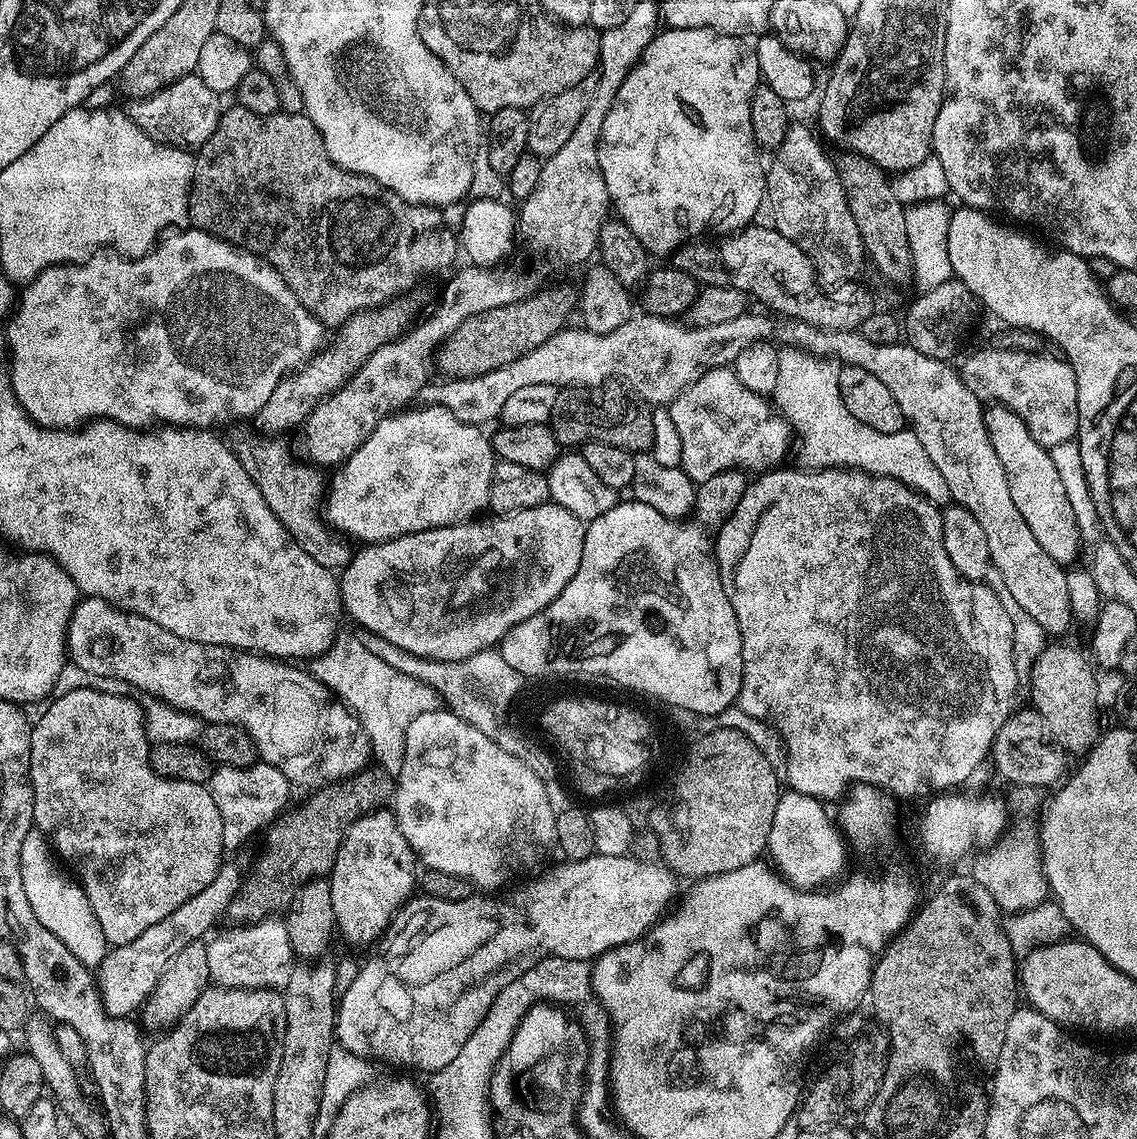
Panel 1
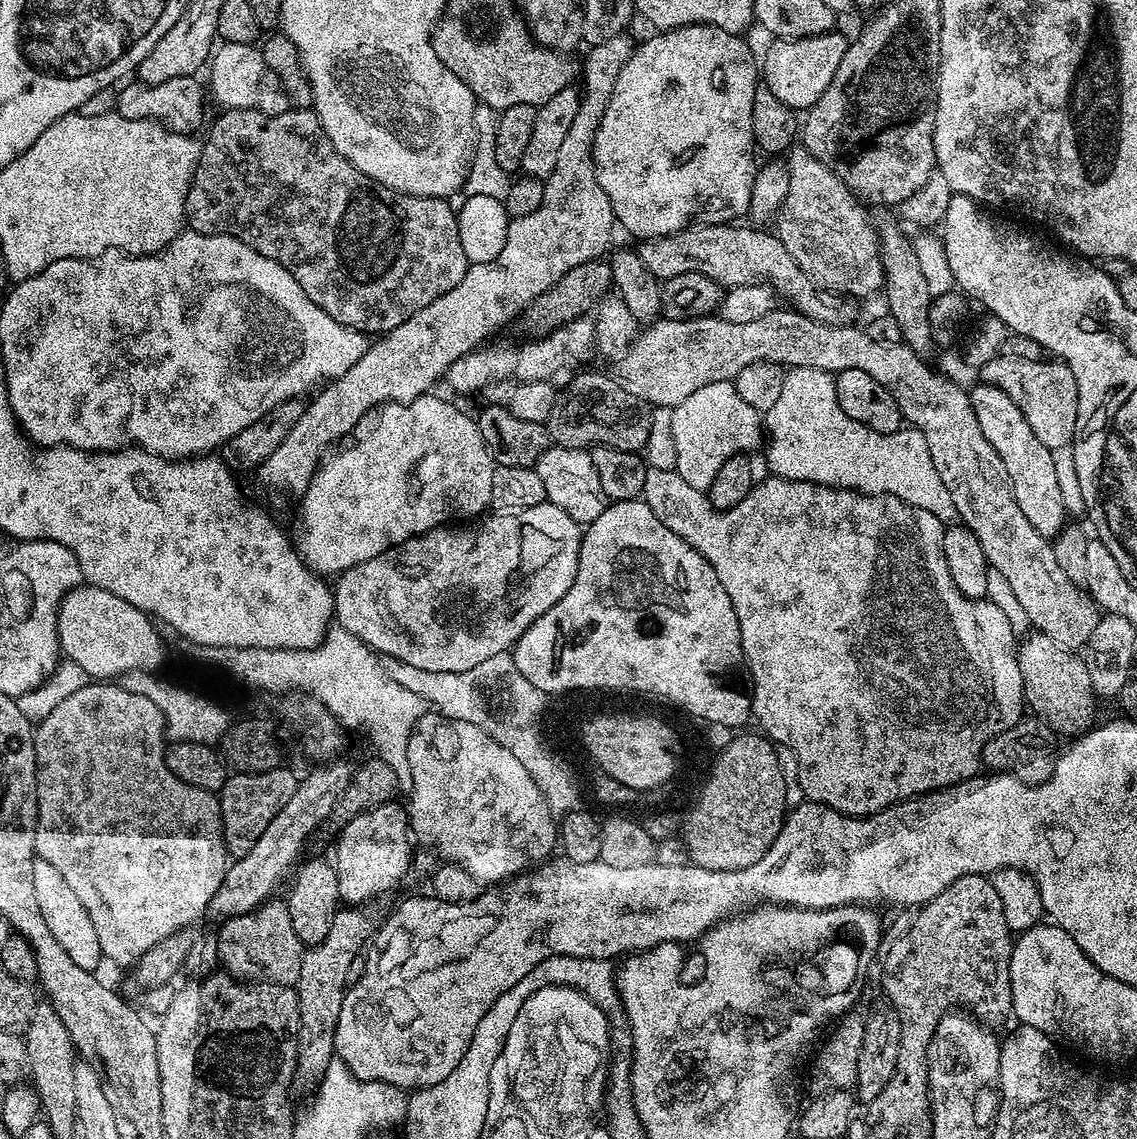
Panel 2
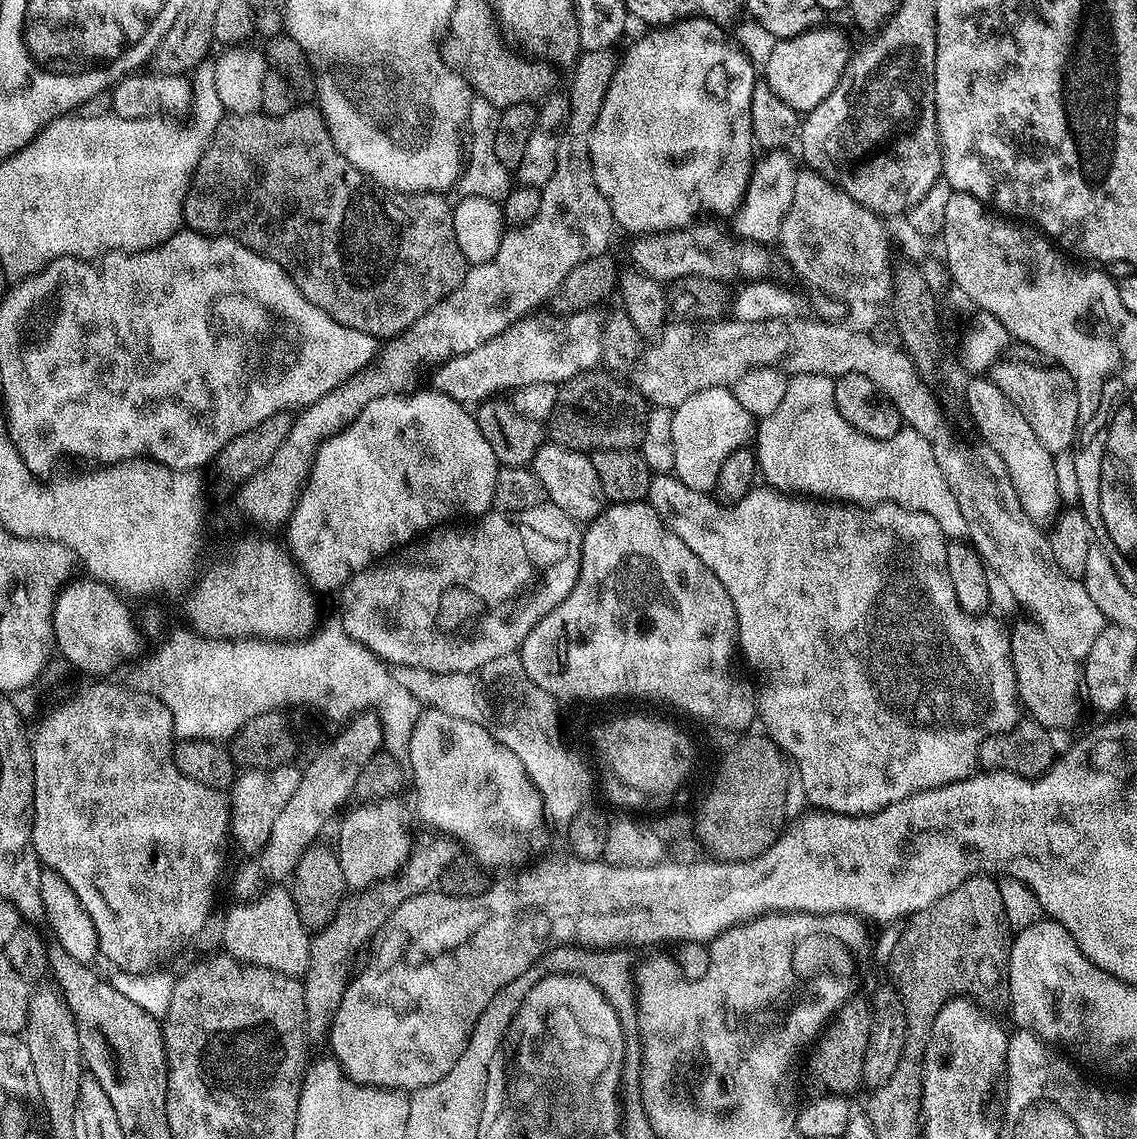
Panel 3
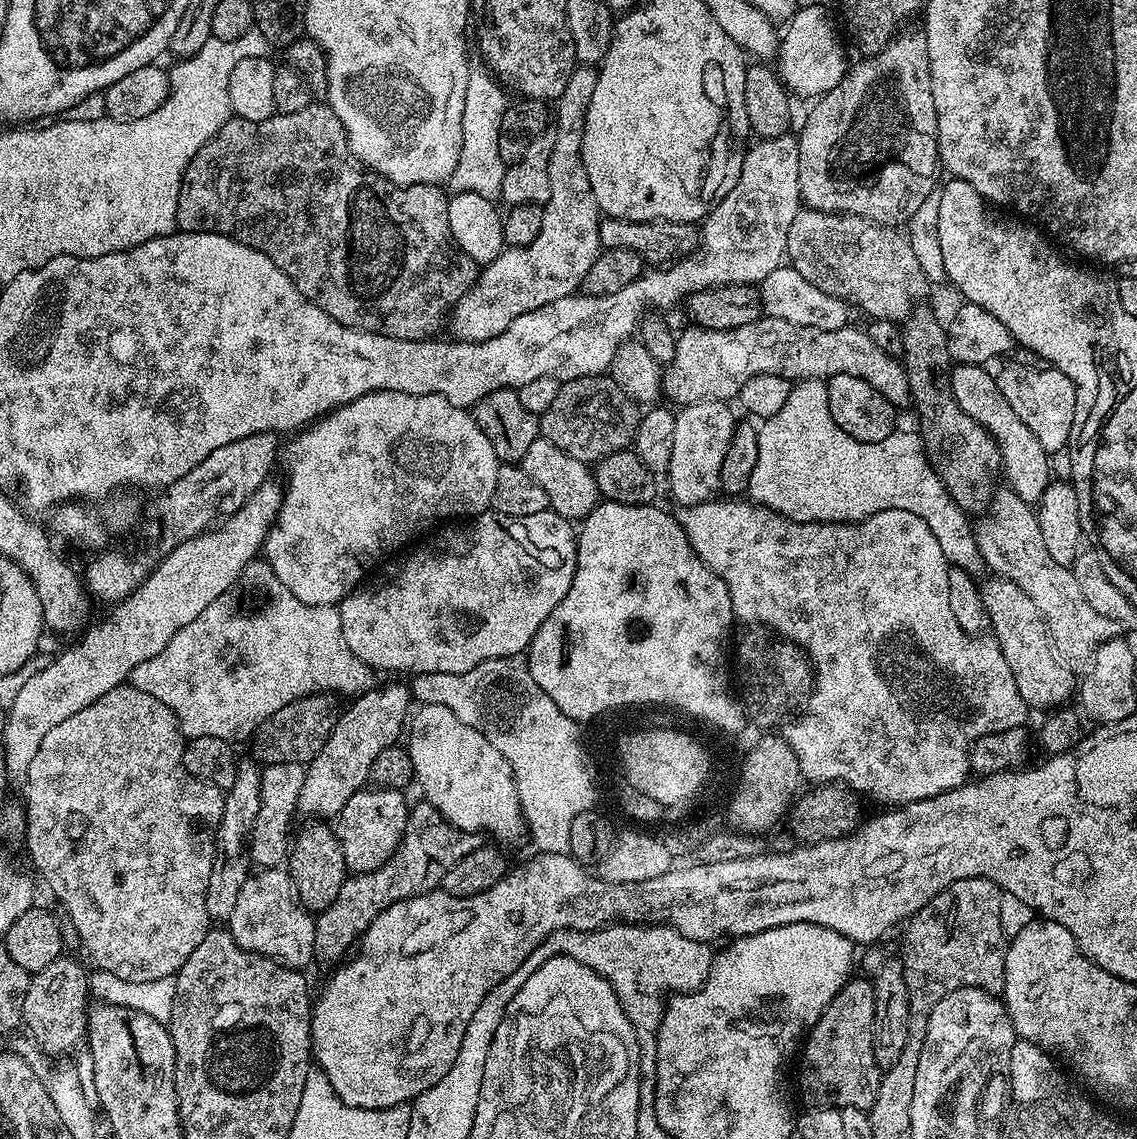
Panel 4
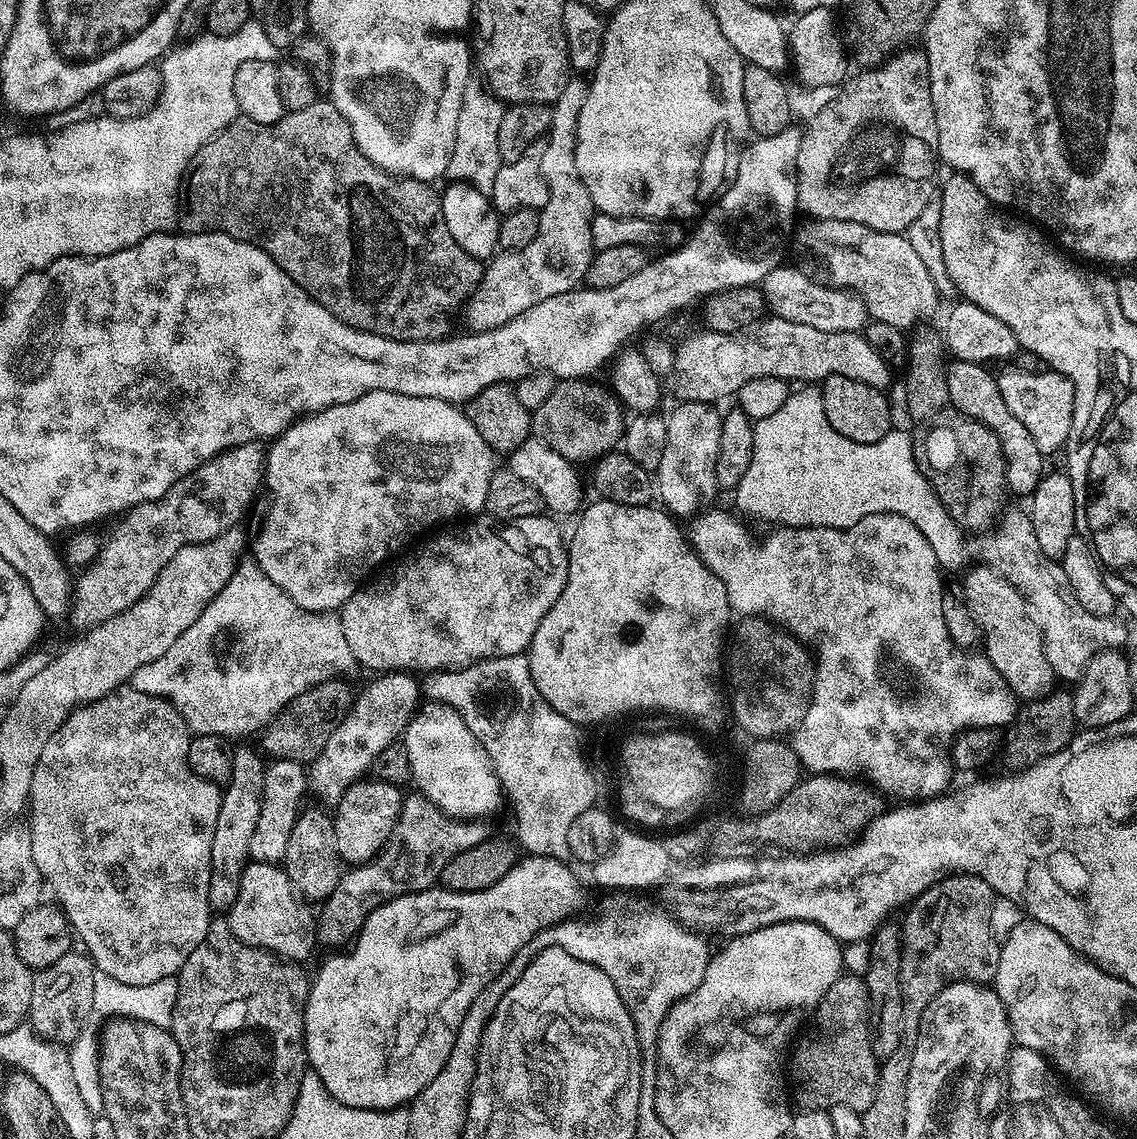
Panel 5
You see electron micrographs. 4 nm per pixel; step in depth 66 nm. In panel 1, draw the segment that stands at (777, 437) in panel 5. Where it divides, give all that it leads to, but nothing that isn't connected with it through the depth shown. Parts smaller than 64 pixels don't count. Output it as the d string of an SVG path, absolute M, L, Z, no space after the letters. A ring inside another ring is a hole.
M786 350L780 352L780 361L778 362L778 382L775 383L774 389L770 391L771 399L774 401L774 408L780 416L783 417L783 421L787 424L788 428L794 433L794 454L796 450L796 456L800 461L798 461L799 467L804 470L821 470L824 468L834 468L840 464L841 461L851 462L853 464L861 464L865 466L871 466L876 470L883 470L886 472L891 472L893 476L897 476L902 480L907 481L912 484L913 487L920 489L921 491L932 494L933 491L937 491L938 483L936 481L936 475L934 470L930 468L930 462L926 462L926 458L922 456L918 450L918 446L903 432L900 430L893 430L891 432L867 432L866 430L854 426L854 422L850 422L850 418L846 418L846 414L839 409L838 399L837 399L837 371L838 363L833 362L828 358L819 358L811 353L804 350L795 350L796 352L786 352Z

